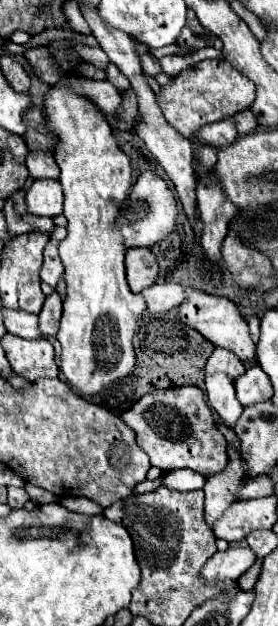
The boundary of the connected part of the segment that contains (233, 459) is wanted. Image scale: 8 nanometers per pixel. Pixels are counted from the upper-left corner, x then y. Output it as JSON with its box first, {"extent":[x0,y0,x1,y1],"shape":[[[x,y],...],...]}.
{"extent":[203,446,243,526],"shape":[[[233,446],[227,448],[229,452],[229,464],[221,474],[213,474],[213,478],[205,480],[203,492],[205,492],[205,520],[209,526],[237,500],[235,492],[239,482],[243,480],[243,468],[241,458]]]}

